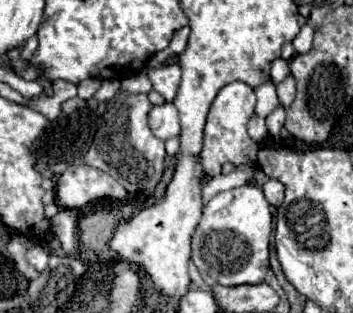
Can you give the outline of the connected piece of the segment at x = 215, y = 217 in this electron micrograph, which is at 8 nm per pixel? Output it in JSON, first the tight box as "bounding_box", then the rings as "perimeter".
{"bounding_box":[192,184,272,284],"perimeter":[[[244,184],[216,194],[204,208],[204,216],[192,236],[192,260],[204,282],[212,284],[260,284],[268,272],[272,214],[262,188]]]}

